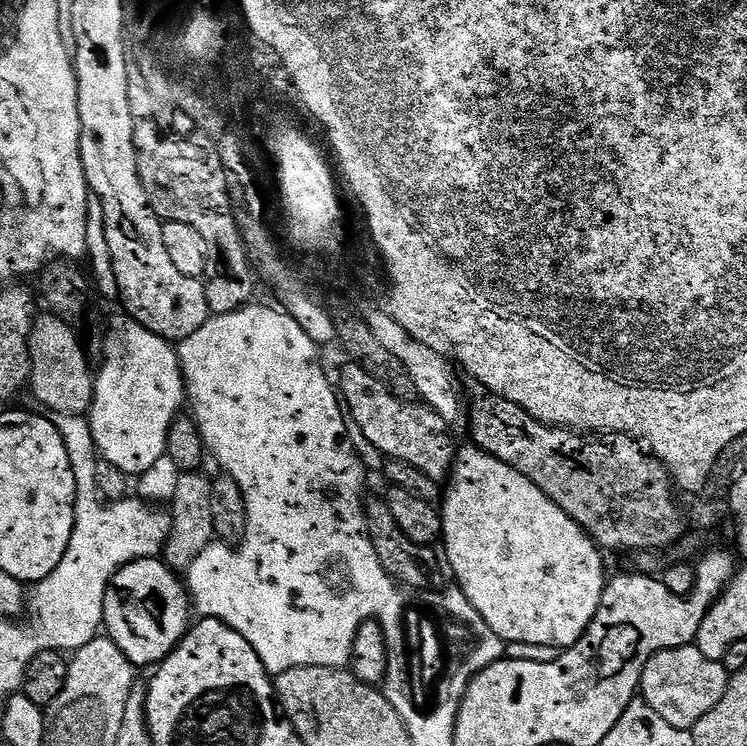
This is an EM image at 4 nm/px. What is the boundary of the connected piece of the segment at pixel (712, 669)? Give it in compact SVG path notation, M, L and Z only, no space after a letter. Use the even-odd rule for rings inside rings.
M695 646L668 648L650 657L640 679L638 692L644 703L652 707L657 720L664 720L671 728L690 730L703 716L710 714L710 710L714 710L714 706L728 688L729 679L730 674L724 669L721 661L706 658Z

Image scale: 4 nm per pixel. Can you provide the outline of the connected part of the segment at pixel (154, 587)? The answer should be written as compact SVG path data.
M163 559L135 560L130 562L122 570L118 570L108 583L108 589L104 595L104 622L107 639L112 640L122 650L124 657L137 669L144 668L147 664L159 665L171 652L180 645L182 639L190 627L188 620L188 608L190 612L190 593L185 581L180 580L172 572Z

